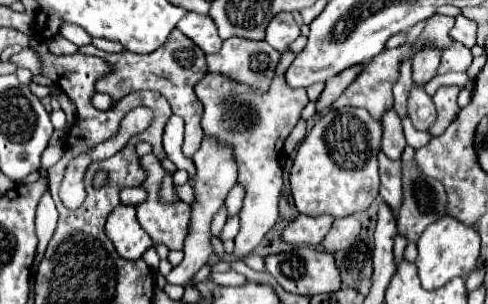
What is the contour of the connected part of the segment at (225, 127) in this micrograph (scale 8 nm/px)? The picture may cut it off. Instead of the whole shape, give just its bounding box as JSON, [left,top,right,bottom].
[195,51,309,259]

